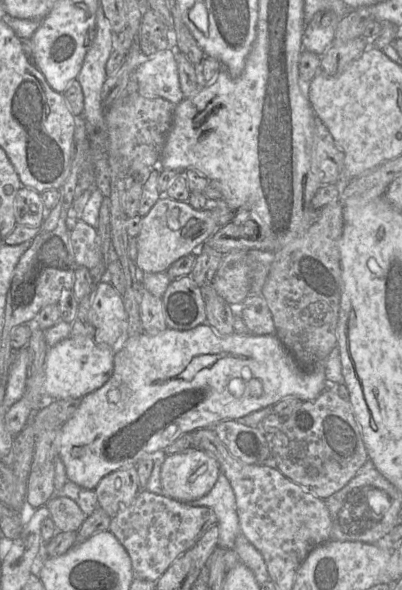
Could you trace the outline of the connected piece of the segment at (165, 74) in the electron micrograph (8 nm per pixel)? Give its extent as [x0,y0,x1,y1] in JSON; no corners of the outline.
[135,48,184,105]

